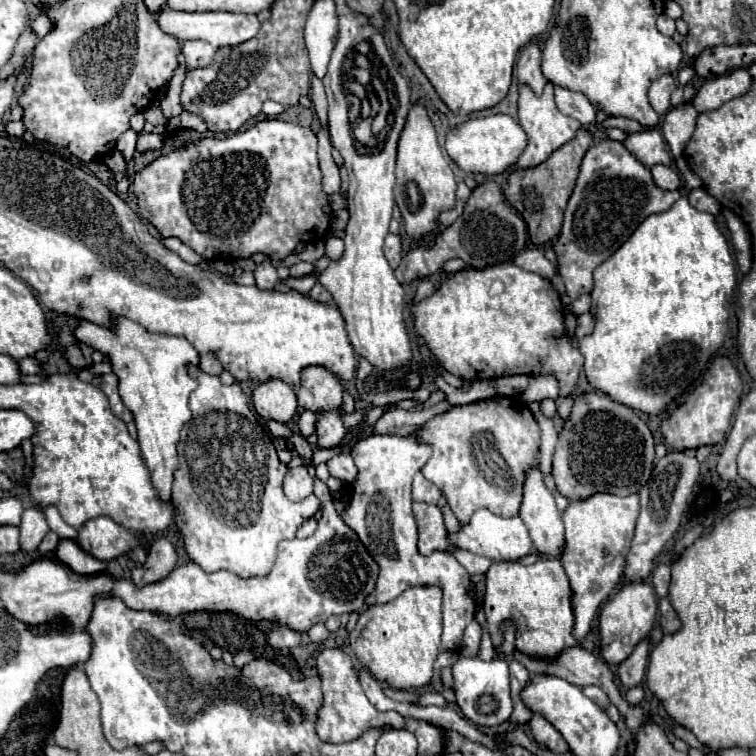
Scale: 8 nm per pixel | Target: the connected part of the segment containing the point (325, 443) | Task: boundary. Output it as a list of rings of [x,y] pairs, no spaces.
[[[331,410],[331,412],[321,412],[317,414],[317,438],[319,438],[319,448],[335,448],[339,446],[339,442],[343,440],[343,436],[347,434],[341,418],[339,418],[341,410]]]

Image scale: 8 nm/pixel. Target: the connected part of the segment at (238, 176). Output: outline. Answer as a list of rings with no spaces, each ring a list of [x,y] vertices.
[[[265,118],[265,120],[259,120],[253,128],[239,132],[239,134],[233,134],[229,138],[201,138],[201,140],[195,140],[191,144],[185,144],[183,148],[177,148],[177,150],[169,152],[167,156],[159,156],[149,166],[145,166],[141,172],[137,172],[131,188],[137,196],[139,214],[147,222],[151,222],[163,238],[175,236],[207,260],[231,260],[233,262],[239,258],[249,258],[255,252],[267,254],[273,260],[283,260],[289,254],[293,254],[293,250],[299,242],[311,242],[311,240],[325,238],[325,234],[329,230],[329,222],[331,222],[329,196],[321,188],[321,170],[319,170],[319,162],[317,162],[317,138],[315,138],[311,128],[305,128],[305,126],[299,126],[293,122],[281,122],[281,120]]]

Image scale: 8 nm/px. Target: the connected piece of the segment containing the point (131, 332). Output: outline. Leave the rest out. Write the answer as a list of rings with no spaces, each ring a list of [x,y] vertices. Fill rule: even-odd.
[[[113,318],[113,324],[115,330],[107,330],[93,322],[81,320],[75,334],[77,340],[109,356],[113,372],[119,376],[121,400],[135,416],[141,454],[151,472],[153,486],[157,486],[163,500],[169,500],[173,472],[179,466],[179,456],[177,456],[179,434],[185,422],[191,420],[191,410],[187,406],[187,400],[189,394],[197,388],[197,380],[193,380],[191,374],[187,372],[187,364],[197,366],[199,352],[191,342],[187,342],[181,336],[153,334],[127,318]]]

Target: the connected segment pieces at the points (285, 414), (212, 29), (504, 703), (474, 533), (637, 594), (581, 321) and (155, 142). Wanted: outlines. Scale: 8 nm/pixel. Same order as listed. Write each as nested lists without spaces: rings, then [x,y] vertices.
[[[269,380],[253,390],[253,404],[261,418],[275,422],[289,422],[297,412],[297,398],[293,388],[281,380]]]
[[[165,8],[157,16],[159,26],[179,38],[179,40],[207,40],[211,46],[221,48],[221,46],[237,46],[245,40],[251,40],[259,32],[259,20],[253,14],[229,14],[229,12],[175,12]]]
[[[459,656],[453,664],[453,678],[455,678],[455,698],[457,706],[461,708],[463,716],[477,726],[499,726],[509,720],[513,714],[513,700],[509,688],[509,666],[505,660],[491,660],[483,662],[479,658]]]
[[[485,508],[477,510],[473,514],[471,522],[461,526],[459,534],[449,534],[449,538],[455,542],[457,548],[469,550],[469,552],[479,554],[479,556],[487,556],[491,560],[519,560],[519,558],[533,552],[533,542],[531,542],[529,532],[527,532],[527,528],[519,516],[501,518],[501,516],[491,514]]]
[[[635,582],[625,584],[601,610],[599,614],[599,654],[609,664],[621,664],[633,648],[639,644],[639,640],[647,638],[657,616],[657,594],[655,588],[647,582]]]
[[[587,312],[587,314],[581,314],[581,316],[577,318],[575,338],[583,338],[583,336],[591,334],[591,332],[593,332],[593,328],[595,328],[595,320],[593,320],[593,316],[591,316],[589,312]]]
[[[141,132],[137,138],[137,150],[147,152],[147,150],[159,150],[163,146],[163,136],[159,132]]]

